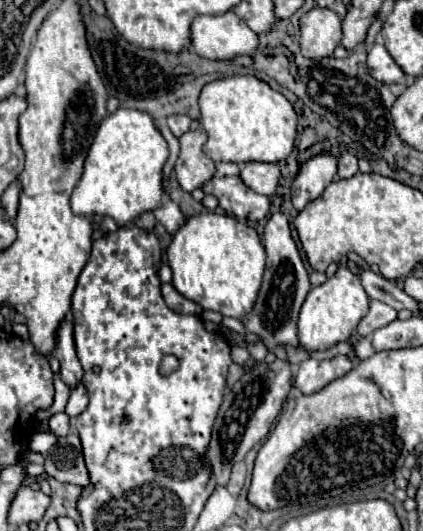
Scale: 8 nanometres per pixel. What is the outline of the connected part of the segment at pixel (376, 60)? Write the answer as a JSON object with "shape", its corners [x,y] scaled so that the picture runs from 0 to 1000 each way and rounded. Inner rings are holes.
{"shape":[[[882,83],[882,90],[868,102],[868,128],[887,151],[910,154],[910,158],[957,151],[953,132],[934,121],[934,113],[924,109],[924,102],[915,98],[905,83]]]}

